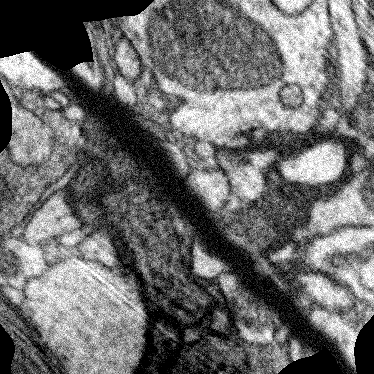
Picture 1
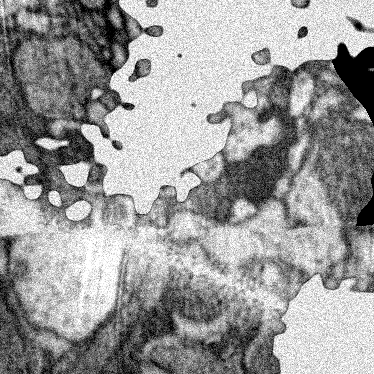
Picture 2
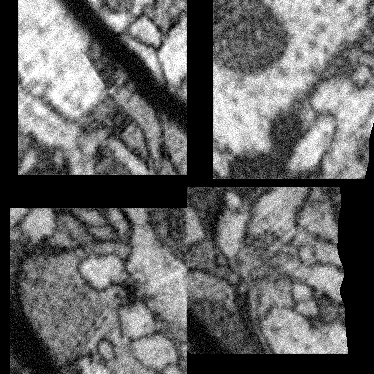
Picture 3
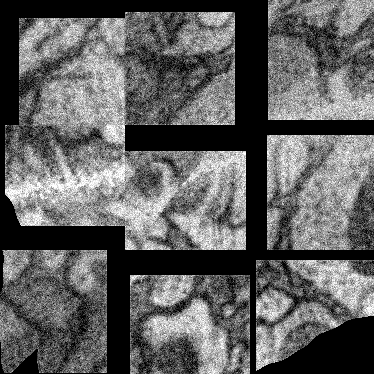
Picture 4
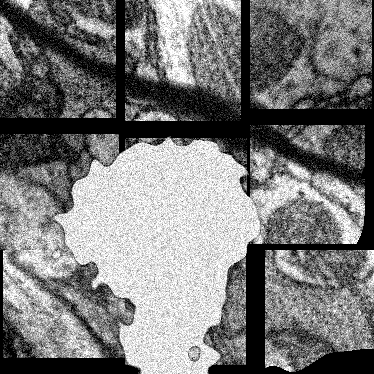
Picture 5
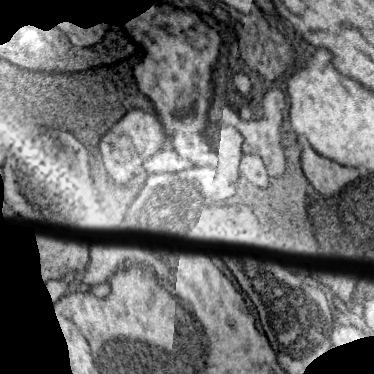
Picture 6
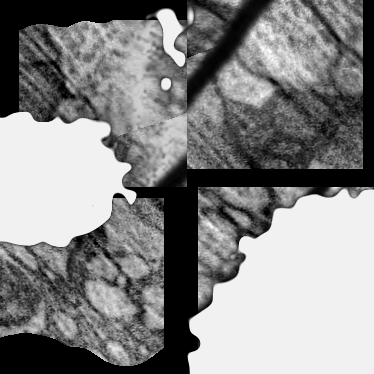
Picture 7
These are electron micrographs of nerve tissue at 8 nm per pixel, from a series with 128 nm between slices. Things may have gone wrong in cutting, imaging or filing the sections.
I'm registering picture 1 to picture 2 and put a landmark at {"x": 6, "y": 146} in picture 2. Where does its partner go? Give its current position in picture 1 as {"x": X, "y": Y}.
{"x": 117, "y": 203}

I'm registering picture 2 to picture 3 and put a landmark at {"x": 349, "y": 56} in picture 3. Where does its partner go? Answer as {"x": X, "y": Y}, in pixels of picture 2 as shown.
{"x": 317, "y": 65}

